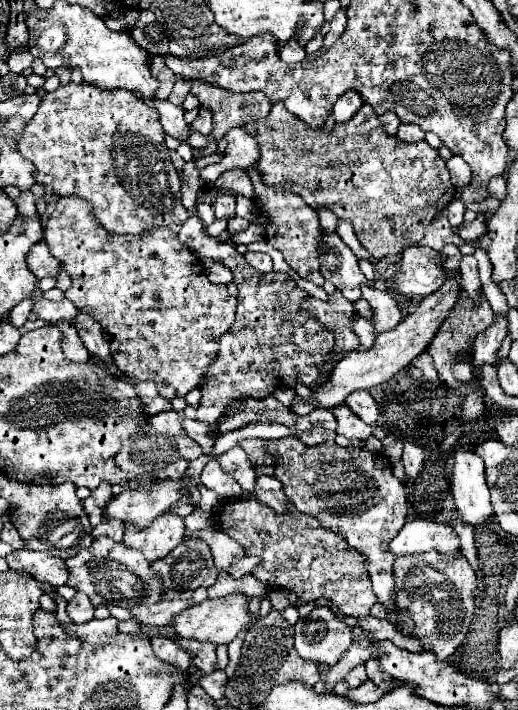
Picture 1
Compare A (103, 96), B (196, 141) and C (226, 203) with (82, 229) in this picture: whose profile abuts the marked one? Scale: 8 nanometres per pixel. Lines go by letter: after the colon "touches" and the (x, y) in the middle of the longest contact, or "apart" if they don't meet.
A: touches (107, 229)
B: apart
C: apart

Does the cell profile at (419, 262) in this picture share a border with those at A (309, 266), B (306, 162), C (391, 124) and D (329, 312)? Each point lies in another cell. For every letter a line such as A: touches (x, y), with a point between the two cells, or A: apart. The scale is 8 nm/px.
A: apart
B: touches (407, 246)
C: apart
D: apart

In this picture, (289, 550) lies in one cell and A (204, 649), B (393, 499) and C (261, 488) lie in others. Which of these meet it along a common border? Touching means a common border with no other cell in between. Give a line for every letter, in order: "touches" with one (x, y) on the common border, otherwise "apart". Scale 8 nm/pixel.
A: apart
B: touches (347, 543)
C: touches (271, 507)

